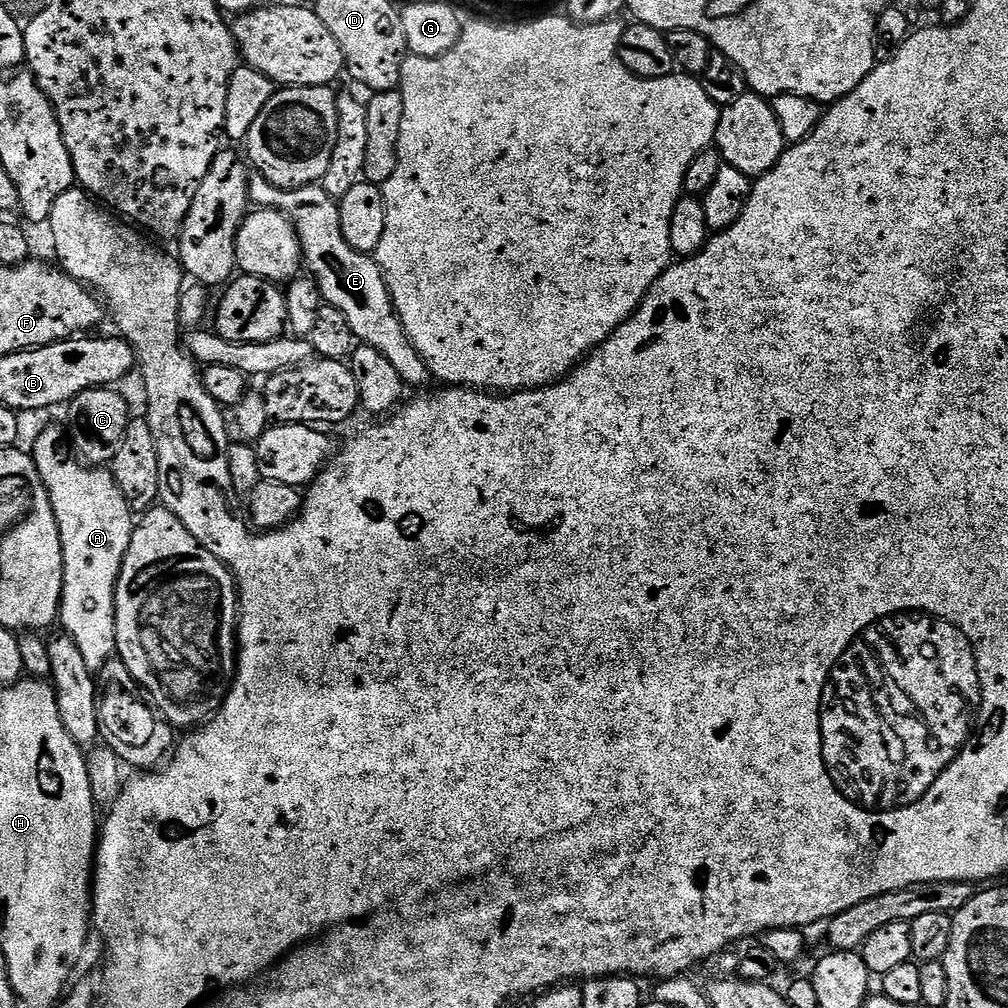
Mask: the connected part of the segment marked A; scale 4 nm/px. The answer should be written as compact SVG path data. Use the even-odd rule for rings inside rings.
M48 428L37 438L36 445L30 448L30 455L36 461L38 474L50 494L54 518L58 522L58 534L62 538L64 581L58 620L61 625L64 623L63 631L74 638L86 666L90 666L90 670L96 674L107 660L116 656L116 583L126 558L126 550L130 550L134 509L107 467L89 466L76 458L71 460L66 453L60 452L59 444L59 430Z

